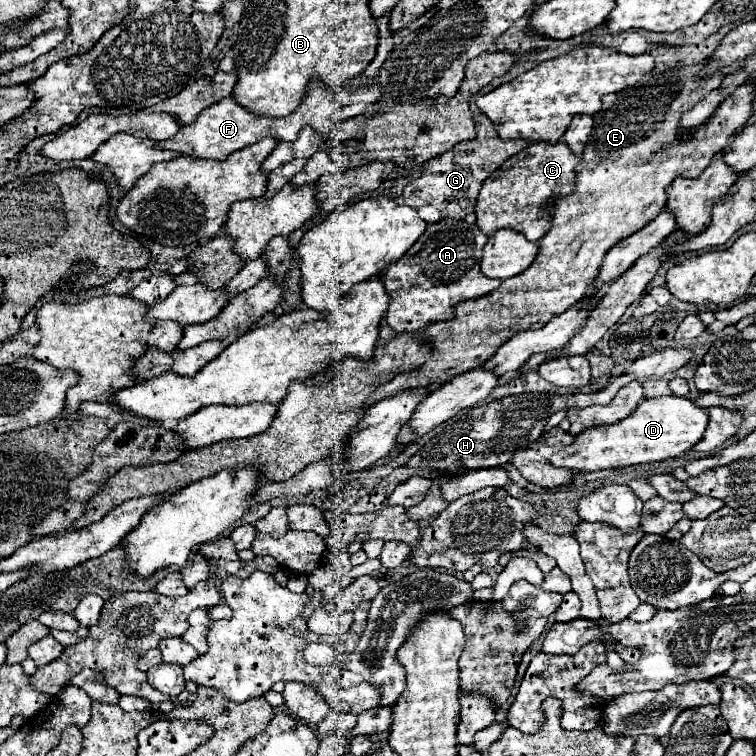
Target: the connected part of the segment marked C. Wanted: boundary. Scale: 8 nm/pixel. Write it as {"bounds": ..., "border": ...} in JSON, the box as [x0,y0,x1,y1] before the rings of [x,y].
{"bounds":[475,142,581,242],"border":[[[535,142],[509,158],[501,168],[501,178],[493,178],[491,174],[479,192],[475,214],[481,232],[493,236],[497,230],[509,228],[523,234],[531,242],[539,242],[551,228],[553,200],[573,192],[577,178],[575,166],[579,162],[581,160],[569,150],[565,142]]]}

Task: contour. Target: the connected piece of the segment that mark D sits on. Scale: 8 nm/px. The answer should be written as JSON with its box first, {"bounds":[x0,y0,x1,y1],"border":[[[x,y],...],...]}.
{"bounds":[547,396,709,472],"border":[[[679,396],[651,398],[643,400],[633,414],[629,414],[627,418],[623,418],[613,426],[587,428],[585,432],[575,436],[573,444],[565,446],[559,452],[553,452],[547,460],[553,466],[567,468],[573,472],[597,472],[597,470],[623,468],[631,464],[659,462],[675,458],[685,450],[693,448],[701,440],[707,424],[709,424],[707,412],[687,398]]]}

